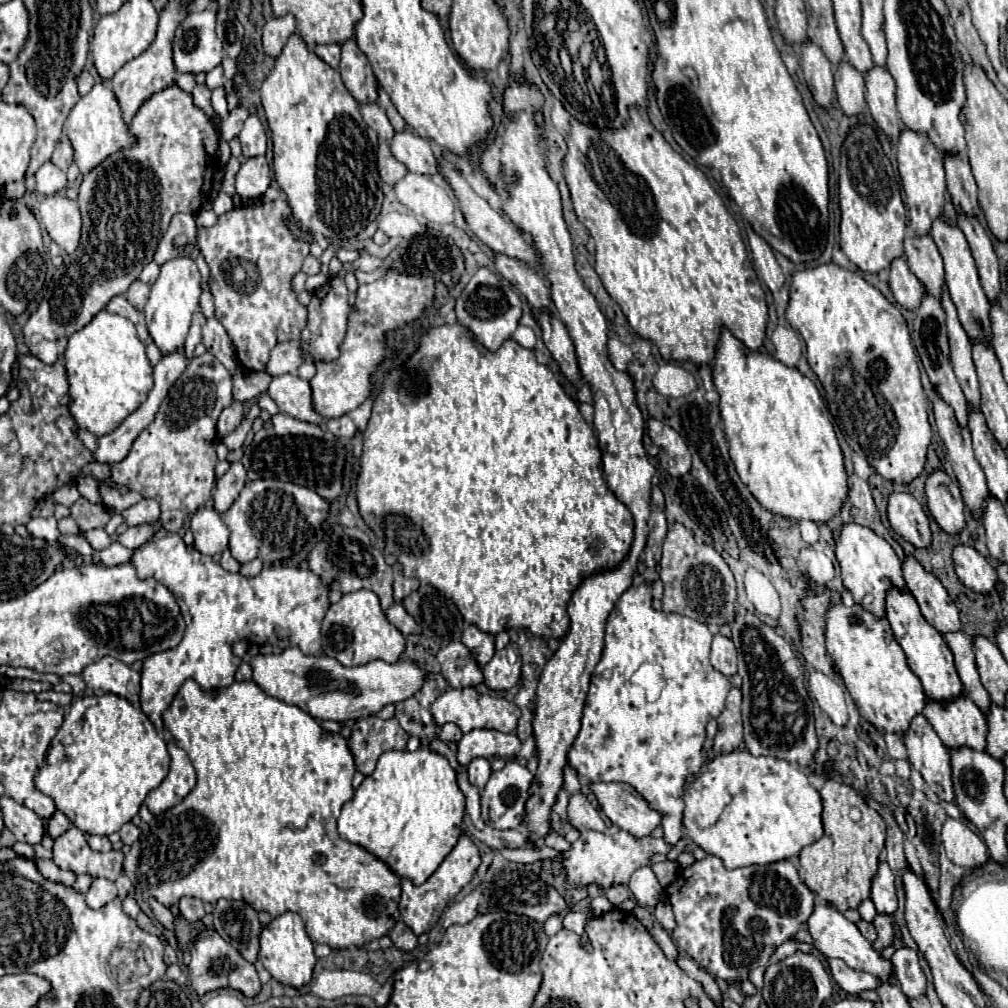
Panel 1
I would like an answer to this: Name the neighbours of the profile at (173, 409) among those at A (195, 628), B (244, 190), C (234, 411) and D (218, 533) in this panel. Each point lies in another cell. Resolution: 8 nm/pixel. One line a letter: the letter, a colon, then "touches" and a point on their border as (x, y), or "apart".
A: touches (171, 532)
B: apart
C: touches (218, 418)
D: touches (194, 512)

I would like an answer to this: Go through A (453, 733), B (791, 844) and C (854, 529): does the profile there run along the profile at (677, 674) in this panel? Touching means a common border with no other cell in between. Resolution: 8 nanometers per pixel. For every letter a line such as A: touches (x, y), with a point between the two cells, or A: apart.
A: apart
B: touches (683, 795)
C: apart

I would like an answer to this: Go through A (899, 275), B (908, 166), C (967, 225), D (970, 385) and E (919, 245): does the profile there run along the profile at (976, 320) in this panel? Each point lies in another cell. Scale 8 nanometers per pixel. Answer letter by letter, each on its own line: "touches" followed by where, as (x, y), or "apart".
A: apart
B: touches (933, 221)
C: touches (974, 261)
D: touches (957, 311)
E: touches (939, 256)

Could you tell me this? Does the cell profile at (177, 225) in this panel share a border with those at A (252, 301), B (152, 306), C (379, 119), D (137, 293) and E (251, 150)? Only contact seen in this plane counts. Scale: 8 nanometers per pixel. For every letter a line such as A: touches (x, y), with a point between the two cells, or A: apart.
A: touches (196, 238)
B: touches (173, 259)
C: apart
D: apart
E: apart

